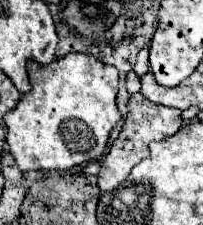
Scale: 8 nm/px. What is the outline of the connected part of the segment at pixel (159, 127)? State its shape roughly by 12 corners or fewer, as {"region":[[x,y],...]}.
{"region":[[141,92],[97,174],[107,192],[147,158],[147,144],[173,136],[181,110]]}

